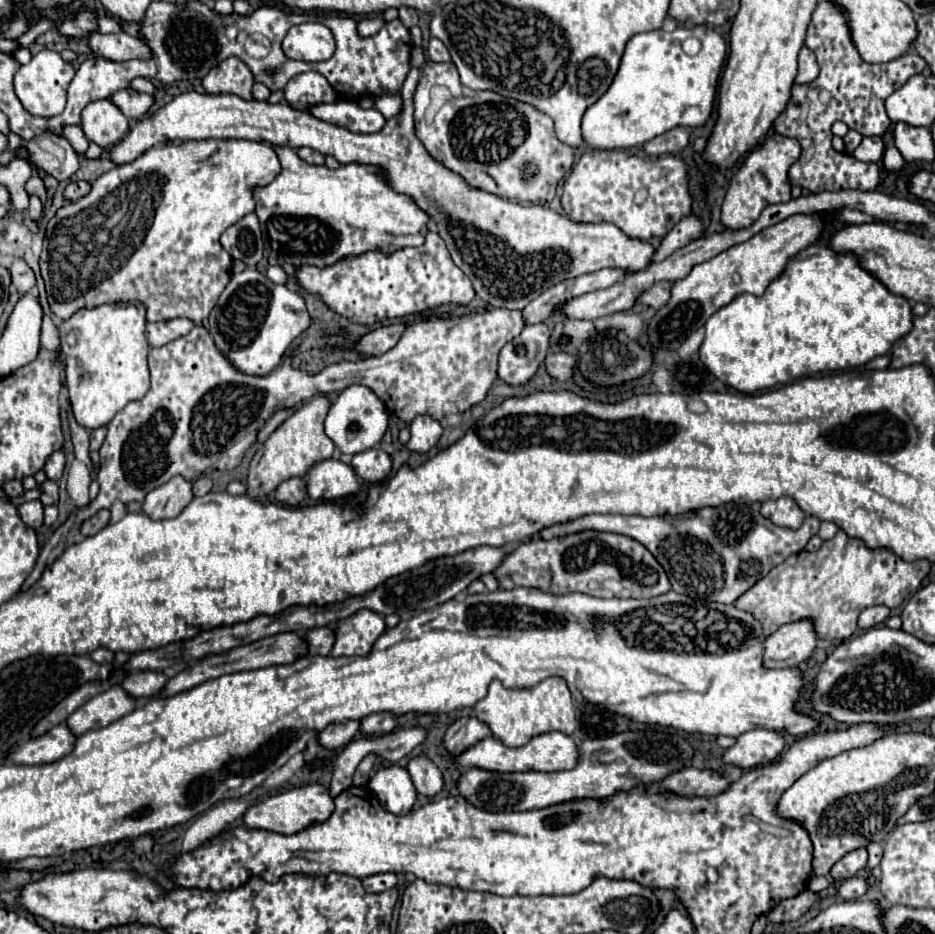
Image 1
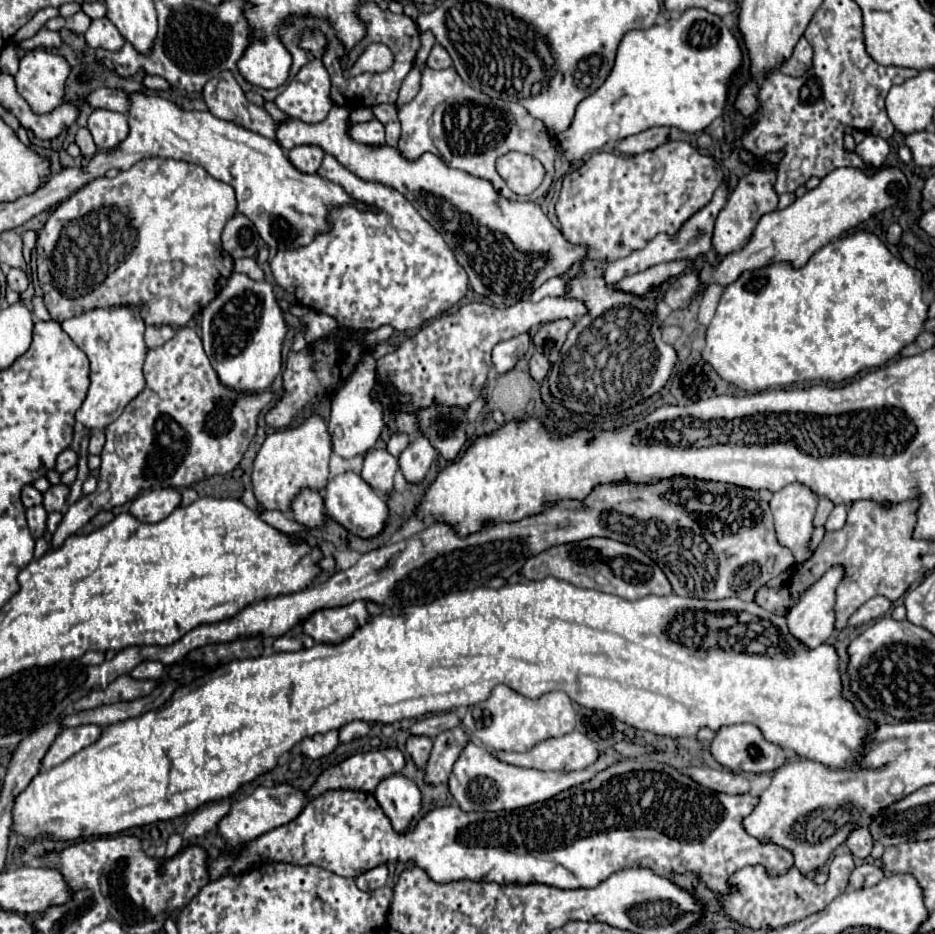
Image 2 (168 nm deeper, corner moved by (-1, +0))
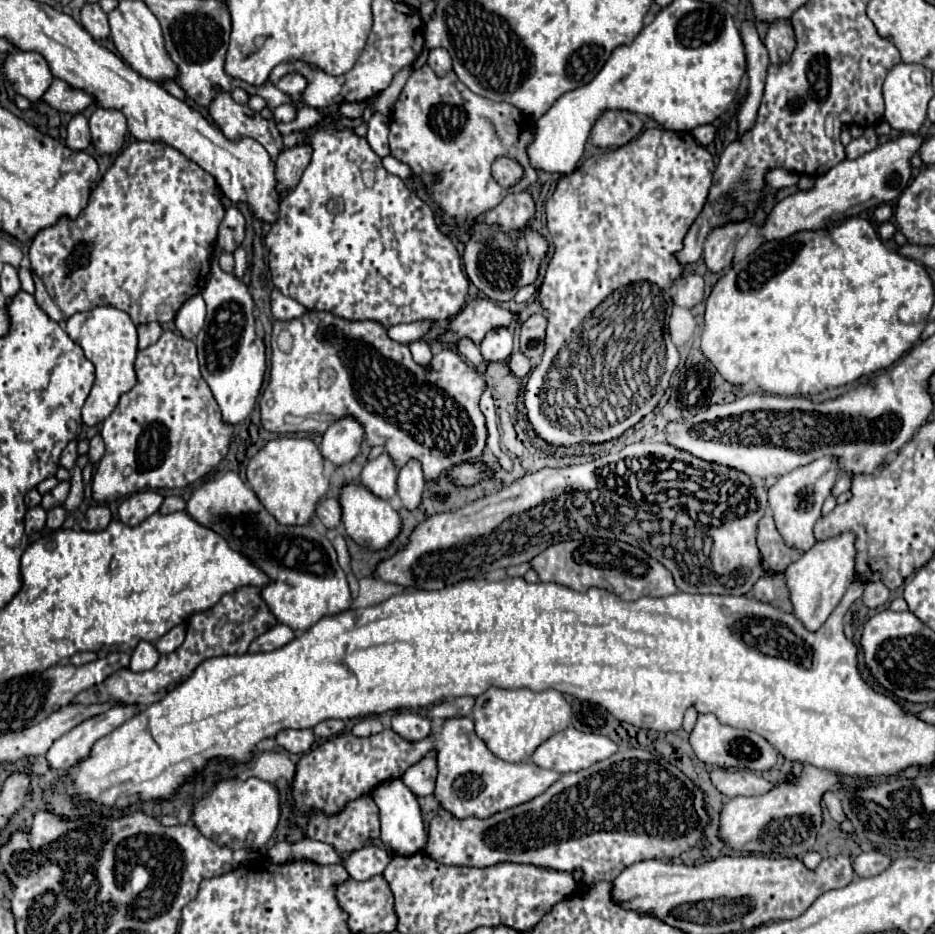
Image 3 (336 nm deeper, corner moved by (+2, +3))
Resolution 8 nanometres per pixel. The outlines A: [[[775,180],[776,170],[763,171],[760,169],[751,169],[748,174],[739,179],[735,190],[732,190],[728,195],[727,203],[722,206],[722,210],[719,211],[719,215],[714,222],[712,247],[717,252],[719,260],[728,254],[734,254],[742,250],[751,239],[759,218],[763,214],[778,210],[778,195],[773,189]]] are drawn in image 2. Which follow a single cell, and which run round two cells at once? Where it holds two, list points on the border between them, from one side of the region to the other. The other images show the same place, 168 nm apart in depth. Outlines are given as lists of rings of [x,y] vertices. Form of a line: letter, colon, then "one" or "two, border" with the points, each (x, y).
A: one

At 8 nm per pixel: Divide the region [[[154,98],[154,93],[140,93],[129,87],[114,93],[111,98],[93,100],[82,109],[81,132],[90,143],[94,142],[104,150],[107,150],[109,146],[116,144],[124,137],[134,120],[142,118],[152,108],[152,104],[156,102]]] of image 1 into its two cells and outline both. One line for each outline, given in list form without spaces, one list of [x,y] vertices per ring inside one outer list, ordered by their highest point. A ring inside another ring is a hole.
[[[129,87],[114,93],[110,100],[122,110],[128,119],[134,121],[142,118],[152,108],[152,104],[156,102],[154,98],[154,93],[140,93]]]
[[[110,98],[93,100],[81,112],[81,132],[104,150],[120,141],[132,124]]]

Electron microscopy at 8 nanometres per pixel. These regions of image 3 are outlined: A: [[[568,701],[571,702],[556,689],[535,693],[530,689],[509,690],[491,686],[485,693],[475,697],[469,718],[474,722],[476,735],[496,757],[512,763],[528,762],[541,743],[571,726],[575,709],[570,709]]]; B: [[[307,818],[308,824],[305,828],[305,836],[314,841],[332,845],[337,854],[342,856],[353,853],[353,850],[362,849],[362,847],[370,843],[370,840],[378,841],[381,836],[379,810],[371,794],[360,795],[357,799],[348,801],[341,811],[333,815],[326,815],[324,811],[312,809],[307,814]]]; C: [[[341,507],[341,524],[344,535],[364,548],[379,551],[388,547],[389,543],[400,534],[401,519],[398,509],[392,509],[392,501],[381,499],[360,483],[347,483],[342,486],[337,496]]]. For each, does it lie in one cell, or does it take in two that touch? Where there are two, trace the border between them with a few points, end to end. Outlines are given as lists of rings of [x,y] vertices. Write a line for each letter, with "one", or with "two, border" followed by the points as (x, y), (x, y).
A: one
B: one
C: one

